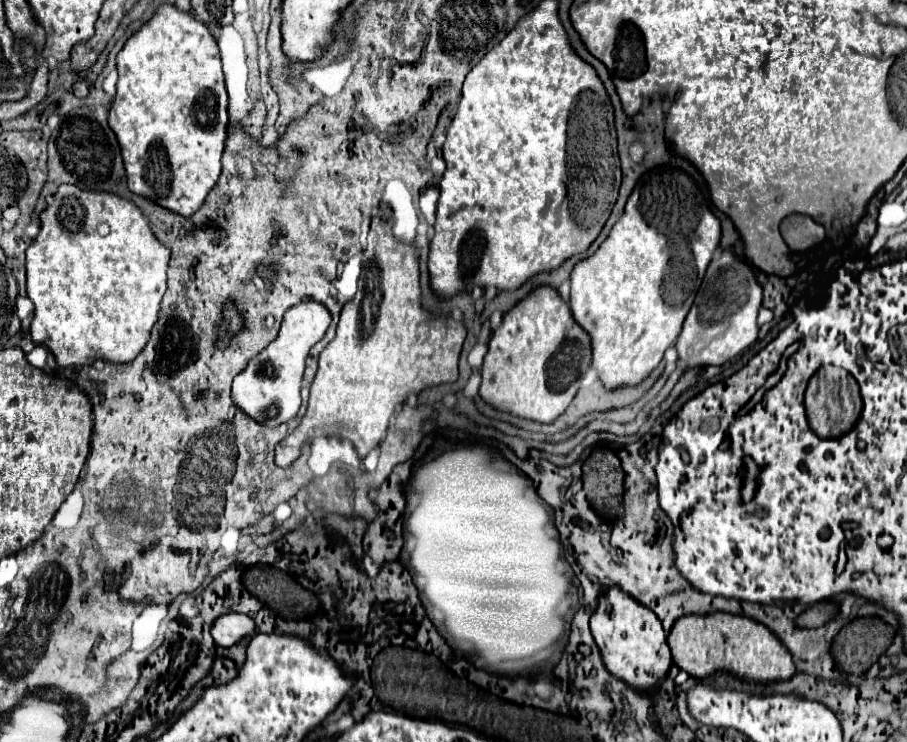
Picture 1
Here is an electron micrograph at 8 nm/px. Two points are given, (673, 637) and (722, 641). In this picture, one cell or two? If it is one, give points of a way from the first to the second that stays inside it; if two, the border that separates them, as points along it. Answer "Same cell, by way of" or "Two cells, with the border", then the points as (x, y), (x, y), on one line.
Same cell, by way of (697, 644)

